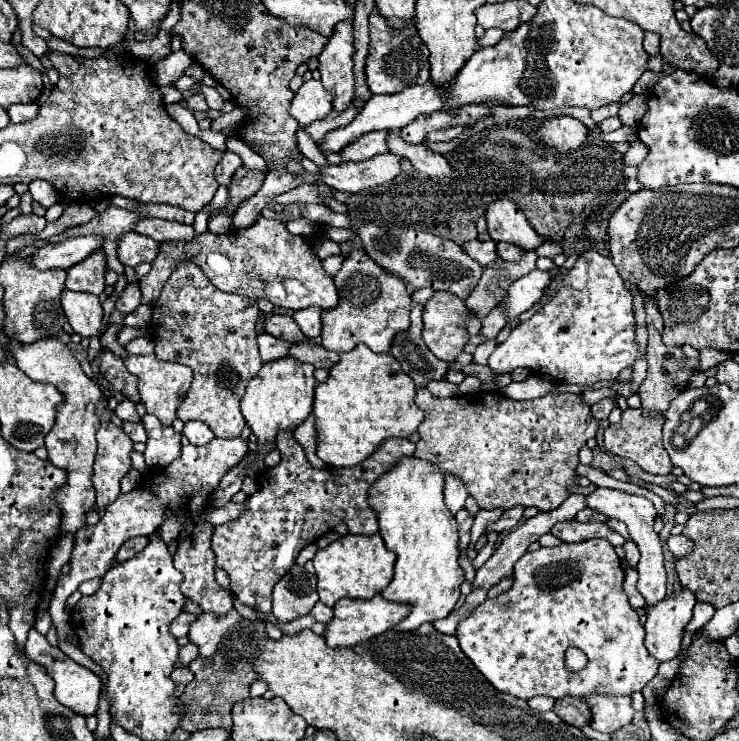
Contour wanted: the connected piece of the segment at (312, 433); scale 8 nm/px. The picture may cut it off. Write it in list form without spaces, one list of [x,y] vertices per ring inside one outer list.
[[[309,415],[295,431],[293,437],[295,441],[301,445],[305,451],[308,461],[316,468],[327,467],[316,455],[316,431],[315,431],[315,415]]]

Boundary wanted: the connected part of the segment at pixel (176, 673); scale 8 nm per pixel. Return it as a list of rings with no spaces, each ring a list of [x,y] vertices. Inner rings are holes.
[[[177,667],[177,669],[173,669],[171,679],[175,685],[187,685],[193,681],[193,673],[189,671],[189,667]]]

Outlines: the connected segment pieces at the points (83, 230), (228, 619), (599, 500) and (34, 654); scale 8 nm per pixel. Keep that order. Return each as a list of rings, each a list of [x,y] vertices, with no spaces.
[[[107,207],[105,211],[101,211],[97,217],[93,217],[87,225],[81,227],[69,227],[63,233],[51,237],[51,243],[63,241],[67,237],[75,237],[75,235],[107,235],[107,243],[103,243],[103,253],[109,261],[109,269],[117,271],[117,274],[124,274],[124,265],[117,259],[117,241],[119,237],[127,235],[129,231],[133,231],[135,223],[141,219],[141,215],[137,215],[135,211],[129,209],[117,209],[117,207]]]
[[[231,609],[223,617],[213,613],[201,613],[199,619],[191,625],[189,641],[199,647],[201,657],[211,657],[215,655],[221,637],[239,621],[243,621],[243,617],[237,613],[237,609]]]
[[[595,489],[591,495],[587,495],[587,507],[611,517],[611,519],[619,519],[627,525],[629,533],[631,533],[631,539],[637,543],[639,551],[641,551],[641,561],[637,565],[637,571],[639,571],[639,581],[637,581],[637,589],[639,593],[643,595],[645,599],[645,607],[643,609],[649,609],[653,607],[655,603],[663,601],[665,599],[665,581],[667,581],[667,575],[665,575],[665,567],[663,567],[663,551],[661,551],[661,541],[659,541],[659,535],[653,531],[653,519],[657,515],[653,503],[643,497],[643,495],[629,495],[629,493],[623,493],[623,491],[617,491],[617,489]]]
[[[35,629],[29,631],[27,635],[27,643],[25,643],[25,653],[29,655],[29,659],[33,659],[35,663],[43,665],[49,673],[49,677],[55,681],[55,697],[59,703],[63,703],[65,707],[73,709],[79,715],[95,715],[97,711],[97,703],[99,703],[99,695],[101,695],[101,679],[99,675],[95,675],[93,671],[89,671],[87,667],[75,663],[71,657],[67,657],[59,647],[49,645],[49,641],[39,635]]]

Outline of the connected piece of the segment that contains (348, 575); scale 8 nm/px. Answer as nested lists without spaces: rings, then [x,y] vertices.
[[[345,535],[333,541],[329,547],[321,549],[313,557],[313,567],[317,573],[319,597],[325,605],[333,607],[343,597],[371,599],[381,593],[393,579],[395,555],[385,547],[381,535]]]

